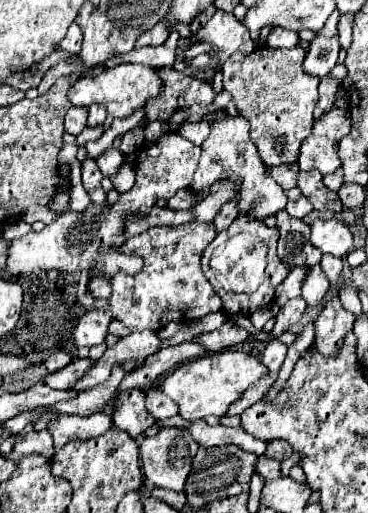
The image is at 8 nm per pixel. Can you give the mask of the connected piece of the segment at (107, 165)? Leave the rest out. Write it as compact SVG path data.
M109 148L109 150L103 152L95 162L97 162L101 174L103 174L105 178L113 180L113 178L117 176L117 172L119 172L121 162L123 162L123 154L121 154L121 150L113 150L113 148Z

